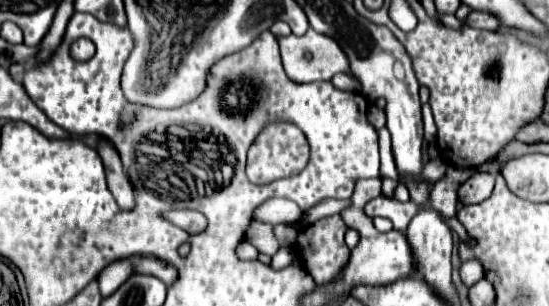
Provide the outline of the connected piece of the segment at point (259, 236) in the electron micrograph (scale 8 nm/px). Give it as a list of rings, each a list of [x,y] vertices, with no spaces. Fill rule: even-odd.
[[[253,219],[249,233],[245,233],[245,241],[249,241],[259,253],[265,253],[265,255],[275,255],[279,249],[279,241],[273,233],[273,225],[257,219]]]

